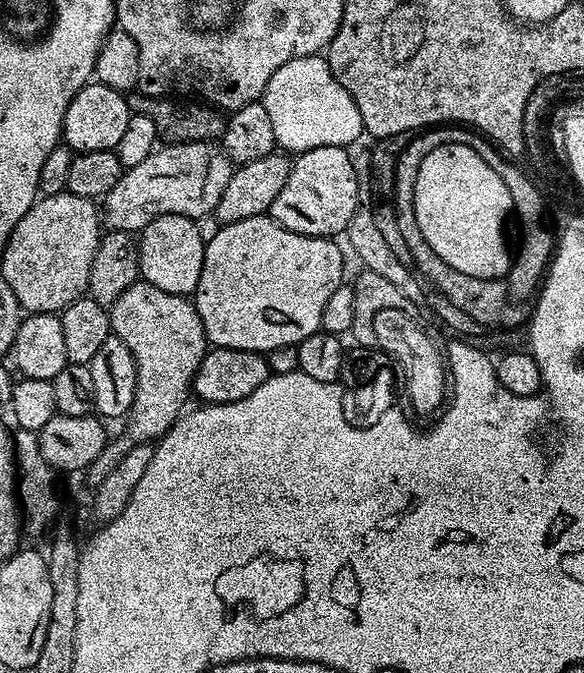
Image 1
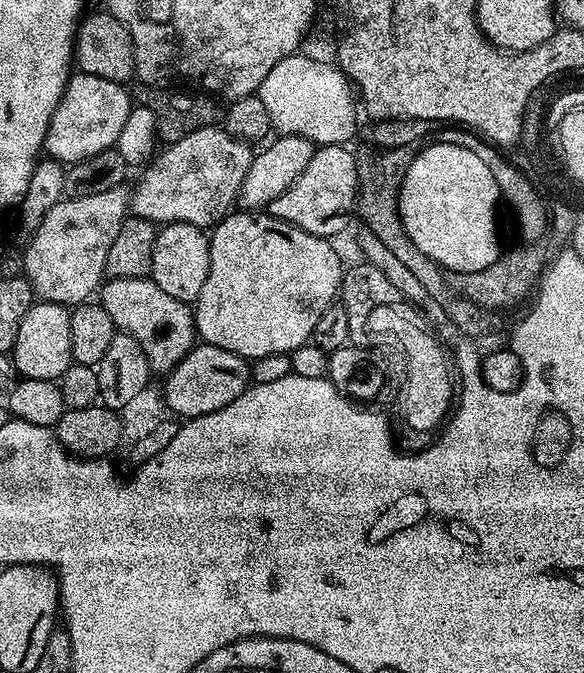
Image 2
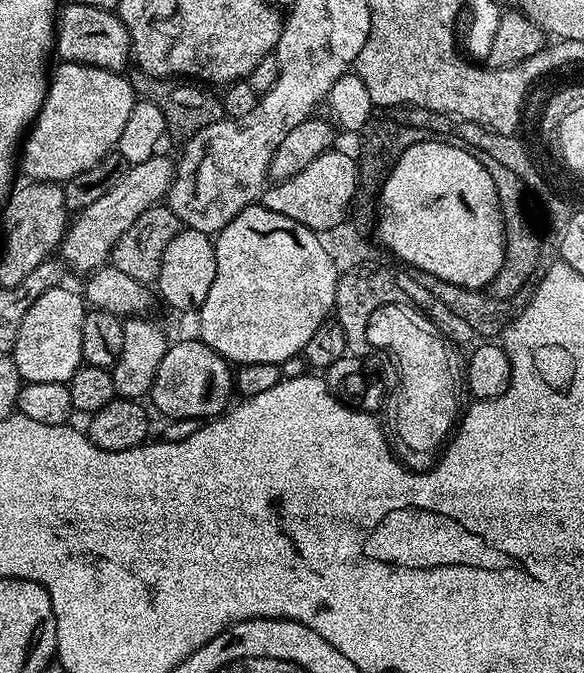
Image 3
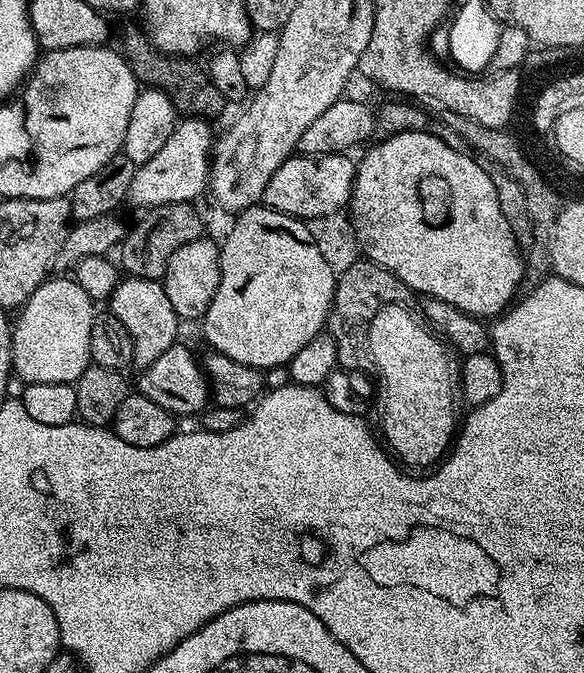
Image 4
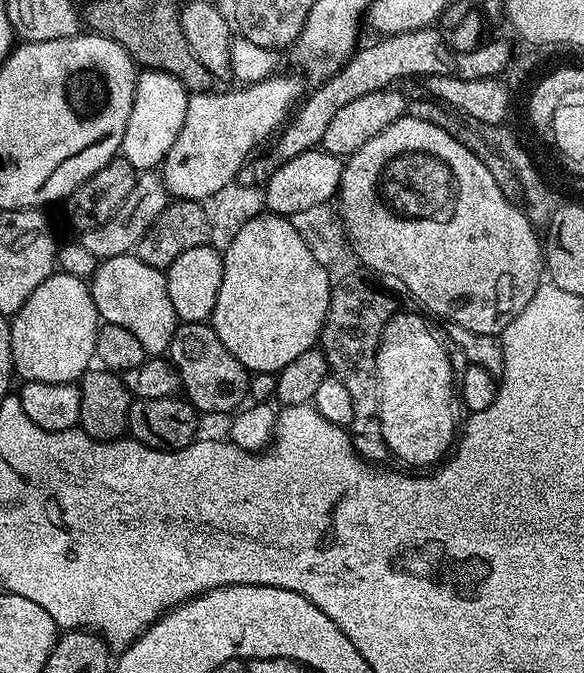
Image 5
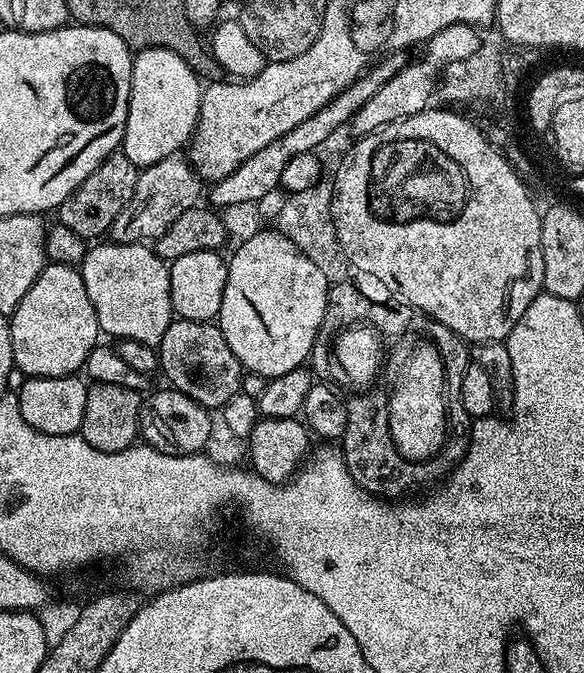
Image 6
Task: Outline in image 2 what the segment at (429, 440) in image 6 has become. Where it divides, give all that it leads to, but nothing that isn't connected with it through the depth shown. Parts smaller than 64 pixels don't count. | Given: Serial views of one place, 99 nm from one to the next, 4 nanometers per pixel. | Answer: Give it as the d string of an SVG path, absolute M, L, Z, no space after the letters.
M377 306L370 310L366 327L376 336L389 336L400 343L404 351L404 372L408 375L408 381L404 384L404 420L416 432L435 433L445 423L458 392L454 360L449 349L447 352L443 348L445 345L441 337L432 331L428 321L411 306Z

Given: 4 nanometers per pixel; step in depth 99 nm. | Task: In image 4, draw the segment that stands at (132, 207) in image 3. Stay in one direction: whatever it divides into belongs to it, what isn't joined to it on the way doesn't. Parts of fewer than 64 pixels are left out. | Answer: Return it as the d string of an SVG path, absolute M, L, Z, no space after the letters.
M204 118L181 119L174 134L166 138L162 150L158 150L150 162L137 167L134 182L130 182L128 200L136 203L140 210L147 210L163 204L186 204L206 192L214 143L214 131L208 124L211 123Z

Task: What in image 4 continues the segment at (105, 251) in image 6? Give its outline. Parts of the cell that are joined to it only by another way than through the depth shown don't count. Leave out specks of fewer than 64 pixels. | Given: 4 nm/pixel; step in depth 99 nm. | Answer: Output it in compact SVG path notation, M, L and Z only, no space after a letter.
M128 276L117 284L106 304L114 314L114 318L118 318L118 322L122 322L126 330L130 330L134 346L132 364L137 369L143 370L146 366L150 366L150 362L166 354L170 346L178 343L179 336L176 335L180 332L182 321L174 314L174 306L170 306L170 298L166 298L166 290L161 281Z

